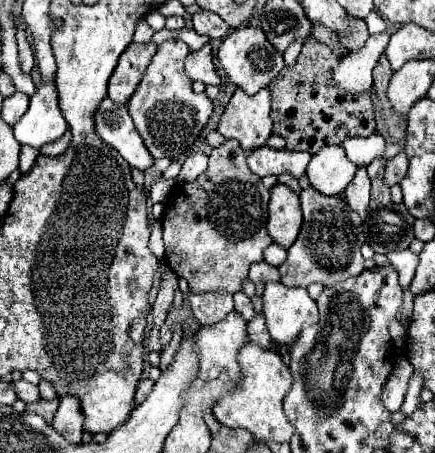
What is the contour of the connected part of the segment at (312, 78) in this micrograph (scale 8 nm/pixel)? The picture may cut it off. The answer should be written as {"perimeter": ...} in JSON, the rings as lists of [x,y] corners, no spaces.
{"perimeter":[[[308,38],[302,46],[302,52],[296,60],[294,66],[284,68],[272,82],[270,82],[270,90],[272,90],[272,122],[274,122],[274,132],[286,138],[286,148],[290,150],[308,150],[312,154],[316,154],[322,146],[326,144],[340,144],[344,138],[350,136],[370,136],[376,130],[376,122],[374,122],[374,110],[372,110],[372,100],[370,100],[370,92],[362,94],[362,96],[348,96],[344,94],[330,76],[330,70],[338,64],[340,56],[336,54],[336,50],[328,48],[322,42],[316,42],[314,38]]]}

